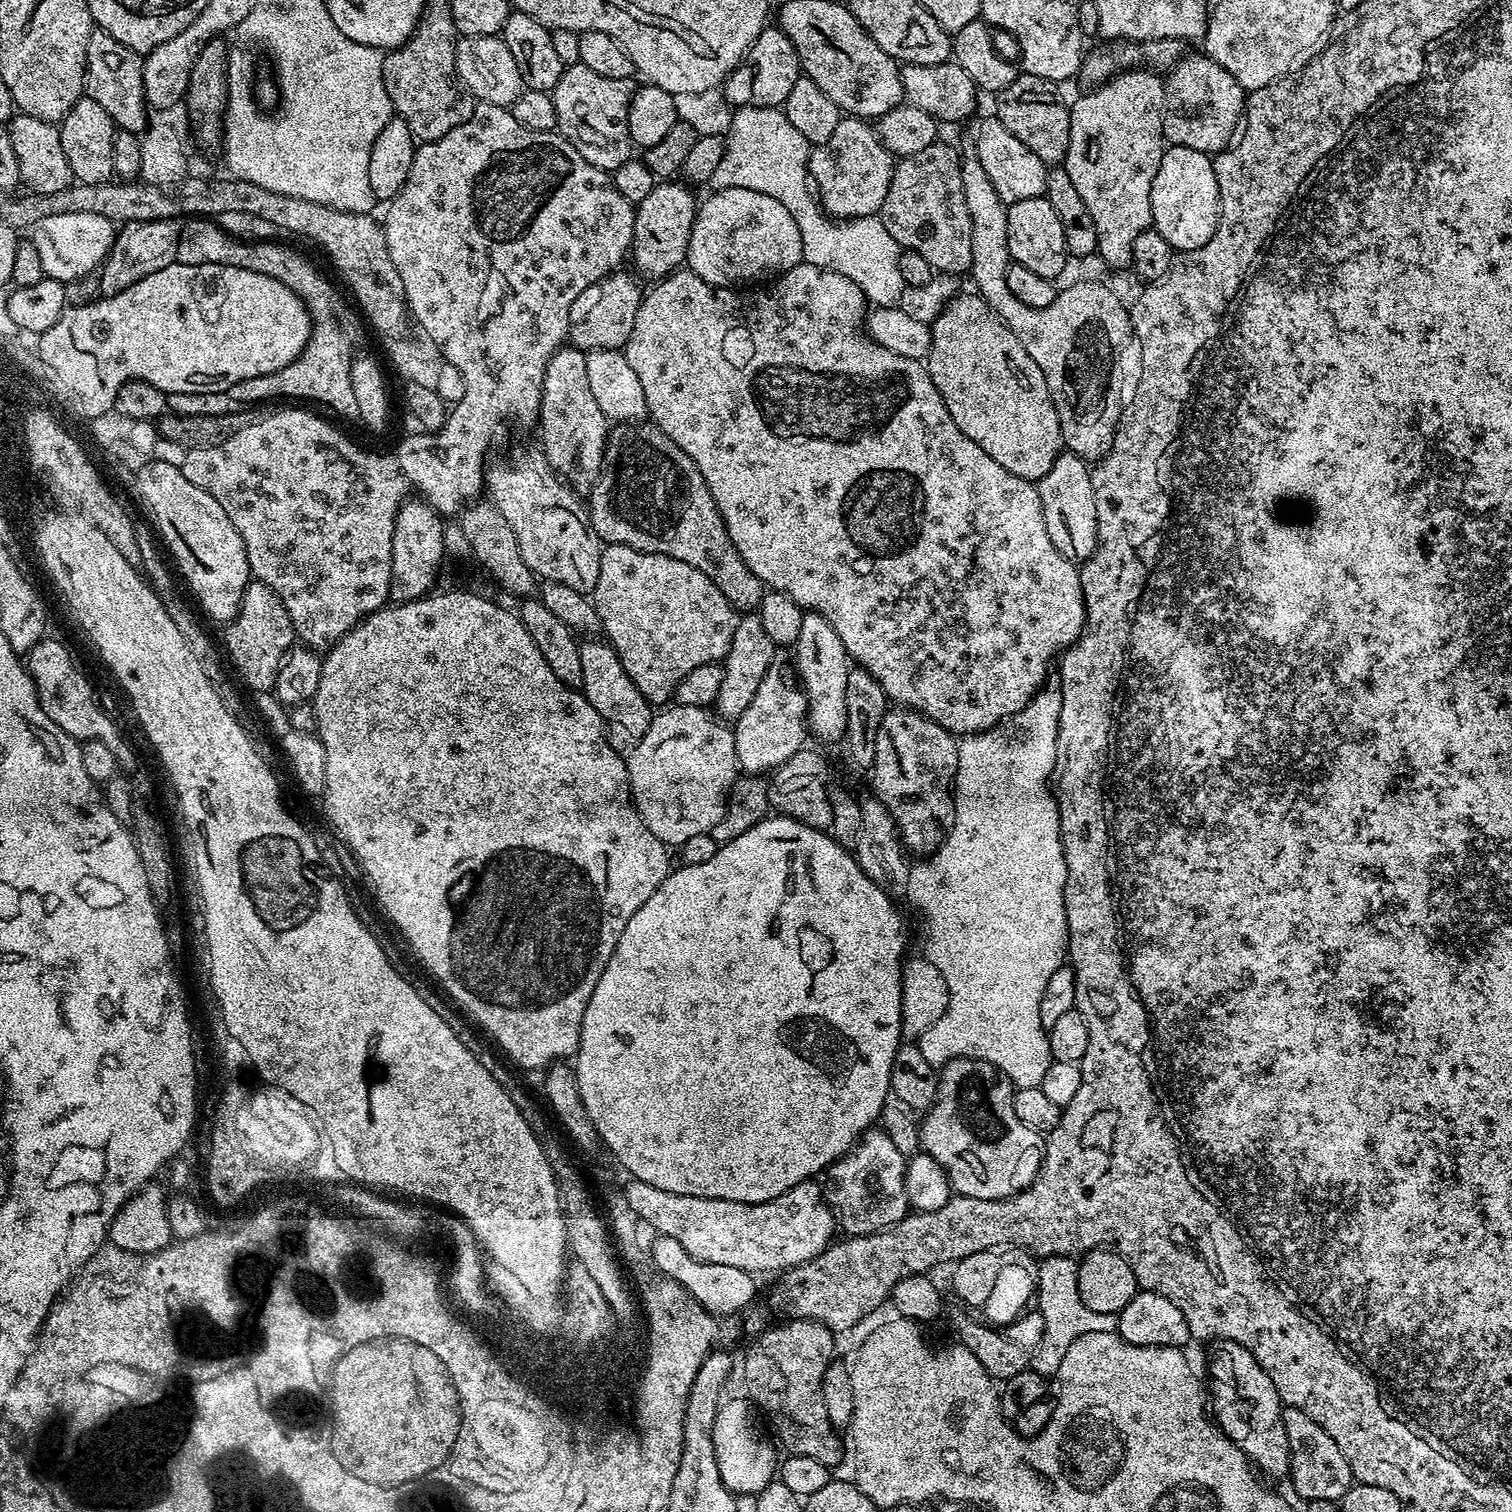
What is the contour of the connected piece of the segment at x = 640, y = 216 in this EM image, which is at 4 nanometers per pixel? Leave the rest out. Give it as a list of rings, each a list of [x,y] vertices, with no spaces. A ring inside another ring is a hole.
[[[676,182],[657,183],[656,188],[650,190],[640,204],[635,205],[636,221],[630,260],[636,263],[635,271],[641,277],[644,275],[648,282],[659,282],[665,276],[672,275],[688,259],[688,243],[692,223],[696,221],[698,200],[692,197],[693,189],[687,183],[672,183]]]

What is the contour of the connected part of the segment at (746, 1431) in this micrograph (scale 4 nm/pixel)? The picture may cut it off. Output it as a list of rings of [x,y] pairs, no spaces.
[[[745,1397],[723,1401],[715,1418],[712,1437],[718,1458],[720,1480],[735,1495],[759,1495],[761,1490],[773,1483],[778,1470],[776,1452],[768,1441],[760,1416],[762,1417],[759,1407]]]

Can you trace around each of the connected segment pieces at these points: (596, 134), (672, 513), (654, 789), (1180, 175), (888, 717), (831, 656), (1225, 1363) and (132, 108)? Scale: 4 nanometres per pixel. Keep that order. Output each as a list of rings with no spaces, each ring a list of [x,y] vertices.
[[[581,63],[565,67],[562,78],[558,78],[558,86],[551,91],[552,101],[558,110],[556,127],[560,135],[583,146],[589,162],[594,166],[605,170],[621,168],[634,152],[628,129],[633,91],[632,80],[604,78]]]
[[[655,426],[628,436],[628,445],[616,468],[616,485],[609,496],[596,496],[590,504],[592,531],[601,541],[629,544],[643,552],[661,552],[678,558],[706,574],[740,614],[759,609],[766,586],[740,559],[724,529],[724,519],[694,462]]]
[[[673,703],[671,707],[665,707],[660,710],[665,712],[657,711],[653,715],[646,734],[635,741],[636,749],[627,753],[626,763],[628,785],[632,788],[632,799],[636,802],[640,817],[663,844],[679,846],[690,838],[698,838],[698,834],[711,833],[712,828],[722,822],[728,794],[738,777],[738,765],[736,734],[727,723],[717,719],[707,707],[678,703]]]
[[[1169,147],[1152,183],[1152,228],[1162,234],[1177,253],[1206,246],[1206,242],[1214,238],[1220,222],[1220,187],[1212,165],[1213,157],[1205,152]]]
[[[903,706],[893,707],[888,710],[883,718],[881,724],[876,730],[876,756],[870,763],[870,770],[872,770],[872,788],[874,796],[880,800],[882,806],[892,815],[893,821],[899,831],[899,838],[903,843],[903,847],[916,858],[927,858],[940,847],[944,840],[946,830],[952,826],[952,816],[956,812],[956,801],[954,799],[954,781],[956,778],[956,771],[958,770],[958,740],[953,733],[948,732],[940,724],[935,724],[930,718],[926,718],[920,712],[913,712]]]
[[[804,612],[801,633],[794,645],[796,660],[794,671],[799,683],[806,689],[808,698],[807,727],[824,744],[836,744],[845,739],[847,733],[846,684],[853,665],[838,630],[817,612]]]
[[[1220,1340],[1208,1360],[1208,1380],[1212,1383],[1210,1416],[1228,1439],[1240,1447],[1257,1473],[1280,1480],[1289,1475],[1288,1439],[1282,1419],[1282,1401],[1270,1382],[1268,1371],[1261,1368],[1249,1348],[1232,1340]]]
[[[94,30],[90,34],[90,46],[86,50],[86,96],[98,102],[106,114],[110,114],[117,129],[143,133],[149,127],[150,107],[144,97],[144,56],[130,46],[118,42],[110,33]]]

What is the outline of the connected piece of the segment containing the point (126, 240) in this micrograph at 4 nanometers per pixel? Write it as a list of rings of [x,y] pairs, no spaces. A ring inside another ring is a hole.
[[[129,220],[124,228],[115,233],[112,248],[99,269],[101,293],[113,296],[115,292],[126,290],[140,280],[145,280],[150,274],[170,266],[176,259],[180,220]]]

